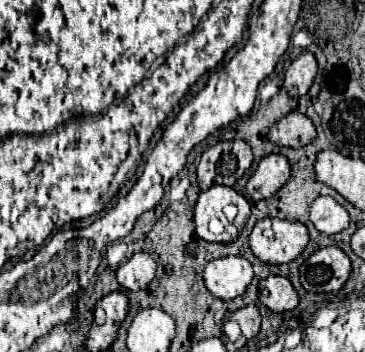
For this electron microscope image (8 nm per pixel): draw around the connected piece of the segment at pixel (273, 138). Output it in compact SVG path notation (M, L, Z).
M303 113L281 117L269 131L269 141L281 147L303 147L315 137L315 125Z

